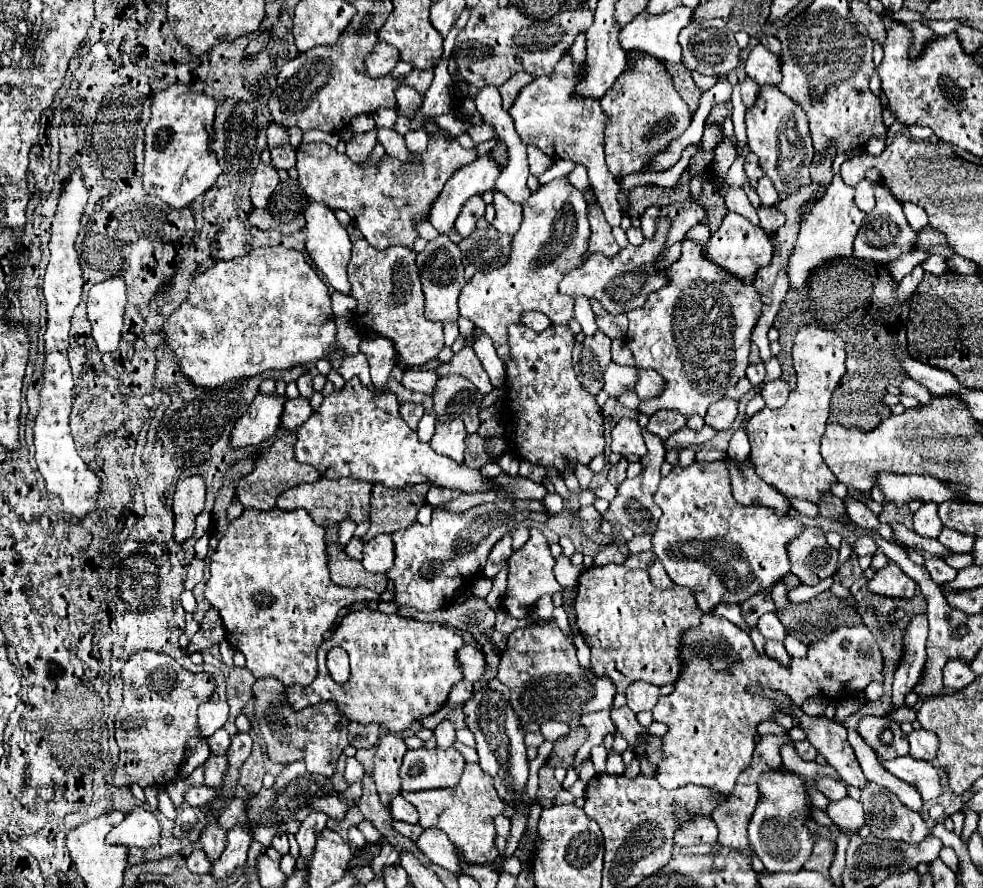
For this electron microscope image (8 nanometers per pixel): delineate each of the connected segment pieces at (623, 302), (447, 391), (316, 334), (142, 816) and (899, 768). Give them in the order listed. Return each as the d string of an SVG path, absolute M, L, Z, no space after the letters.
M659 219L655 239L651 239L651 241L645 239L645 243L641 247L629 245L611 259L605 255L589 253L583 267L575 267L569 273L565 273L563 281L559 283L559 291L573 299L579 295L583 295L587 299L597 299L603 305L603 309L611 315L627 313L631 309L641 307L651 291L657 291L663 285L667 285L667 277L655 269L657 257L665 251L667 233L669 233L669 219Z
M447 375L437 381L433 391L433 411L437 421L453 421L463 419L467 433L475 433L479 427L479 403L483 395L477 387L461 377L461 375Z
M281 246L255 248L243 257L217 261L213 267L199 273L189 285L187 301L179 309L175 309L163 325L165 343L177 355L179 371L197 389L217 389L223 385L231 385L233 381L245 381L271 369L291 369L323 358L331 363L331 367L345 381L359 377L363 387L369 387L369 391L379 395L379 391L371 385L369 363L365 355L345 355L337 345L336 332L335 315L331 311L331 295L327 285L311 267L303 251Z
M133 807L131 813L107 835L107 843L119 843L125 847L149 849L159 841L159 823L153 813L143 807Z
M909 755L893 761L881 761L883 767L899 777L901 781L913 785L923 801L937 799L941 795L941 783L939 783L939 771L925 761L917 761Z

